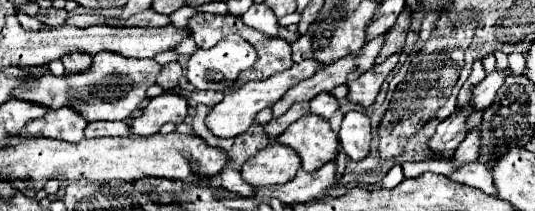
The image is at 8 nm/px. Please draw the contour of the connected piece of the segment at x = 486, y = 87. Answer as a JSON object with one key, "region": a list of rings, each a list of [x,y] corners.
{"region":[[[510,67],[504,69],[504,71],[496,69],[496,71],[488,73],[486,79],[484,79],[482,83],[476,85],[476,89],[474,89],[474,97],[472,97],[472,103],[474,103],[476,111],[486,109],[486,107],[492,105],[492,99],[496,97],[496,91],[500,89],[500,85],[504,85],[504,79],[506,79],[508,75],[512,75]]]}

